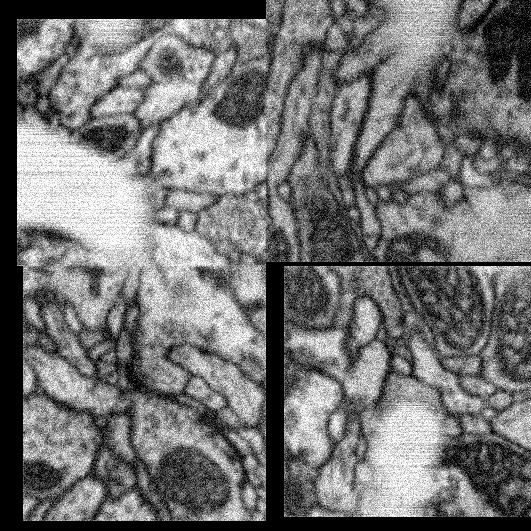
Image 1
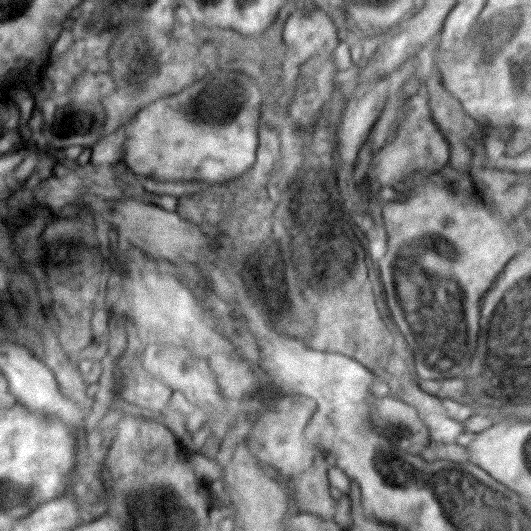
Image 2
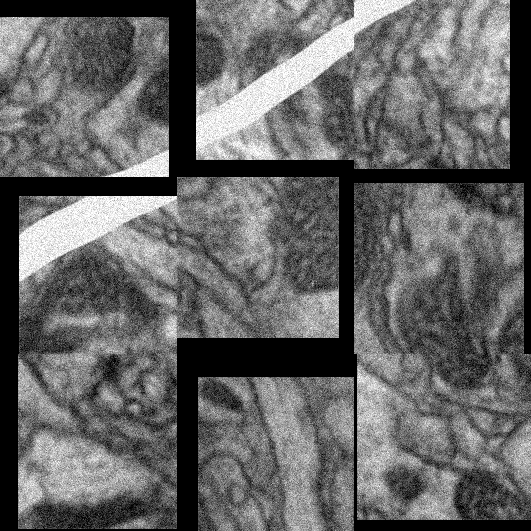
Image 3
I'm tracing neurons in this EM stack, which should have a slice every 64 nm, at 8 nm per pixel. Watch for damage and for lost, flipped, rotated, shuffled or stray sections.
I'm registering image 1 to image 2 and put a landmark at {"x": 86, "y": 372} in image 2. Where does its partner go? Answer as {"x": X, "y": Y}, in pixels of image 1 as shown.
{"x": 106, "y": 364}

